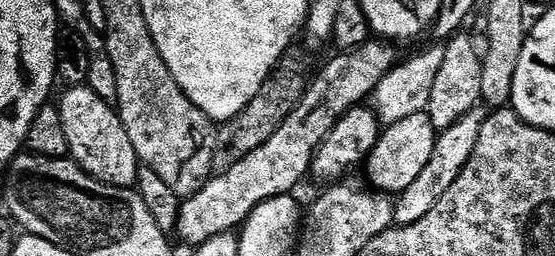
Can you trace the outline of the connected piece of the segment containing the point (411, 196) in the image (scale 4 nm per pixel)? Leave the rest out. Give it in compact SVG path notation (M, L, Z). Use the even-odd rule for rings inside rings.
M473 109L470 113L466 113L466 117L459 119L453 127L439 132L434 153L430 153L430 162L427 163L426 169L422 169L422 174L416 178L414 185L410 185L410 189L401 191L395 200L392 208L395 226L405 227L414 225L414 221L422 221L422 217L426 217L426 213L434 209L442 193L446 193L446 189L450 189L450 185L458 181L458 173L462 173L466 161L470 161L474 153L474 145L478 145L480 130L486 118L485 112L482 112L483 110Z

